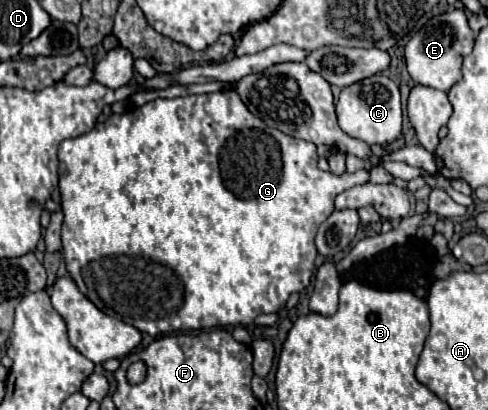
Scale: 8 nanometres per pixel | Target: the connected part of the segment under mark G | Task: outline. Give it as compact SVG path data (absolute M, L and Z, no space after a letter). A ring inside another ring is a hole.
M223 88L221 92L183 96L163 100L157 98L143 106L131 108L123 114L113 114L103 124L97 124L91 132L63 140L59 146L59 190L61 208L65 214L61 242L63 256L69 276L75 280L79 290L107 316L123 320L149 336L163 336L183 330L203 330L203 328L225 328L225 326L249 326L259 314L273 314L285 306L293 292L301 292L309 286L315 270L315 234L317 228L333 212L333 198L343 190L365 184L369 170L343 172L341 176L323 172L317 166L315 144L283 134L277 128L267 126L261 118L253 116L233 88Z

